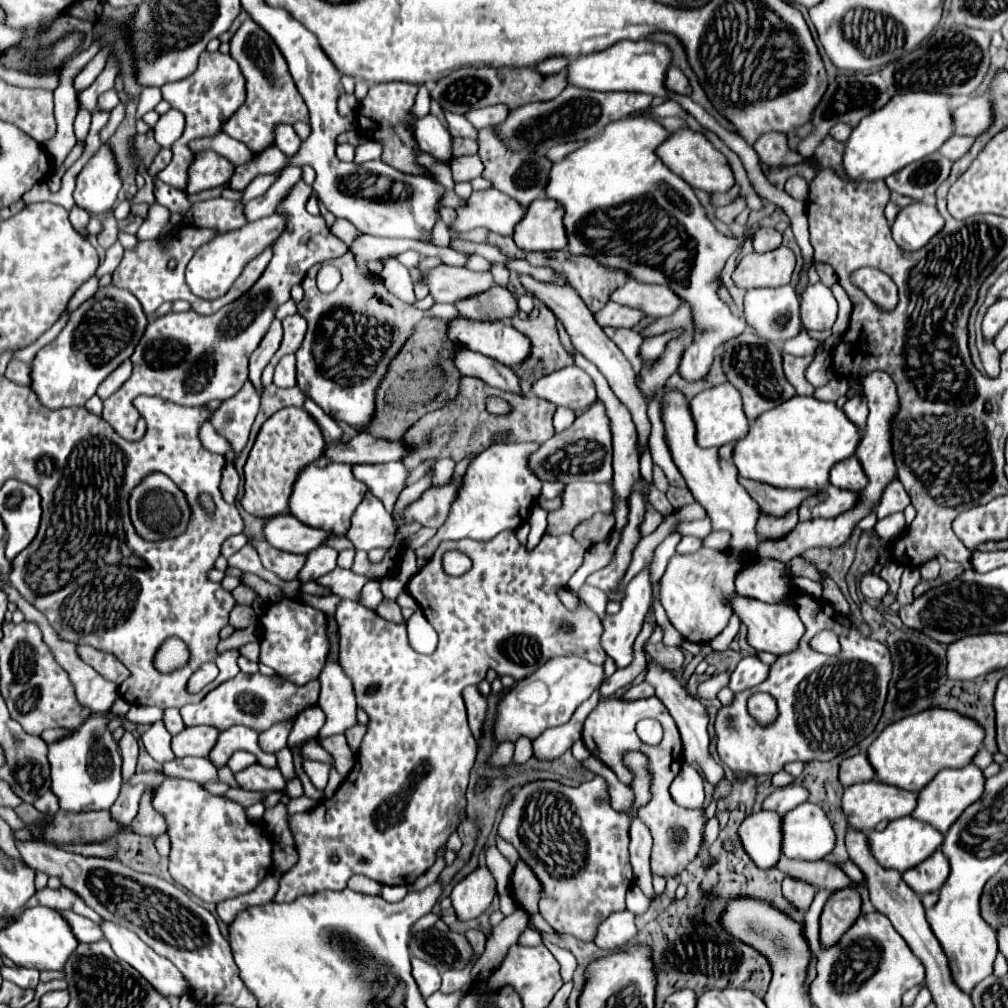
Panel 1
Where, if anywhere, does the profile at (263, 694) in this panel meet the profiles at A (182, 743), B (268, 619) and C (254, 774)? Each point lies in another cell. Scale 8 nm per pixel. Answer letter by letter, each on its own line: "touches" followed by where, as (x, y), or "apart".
A: touches (203, 724)
B: touches (293, 682)
C: apart

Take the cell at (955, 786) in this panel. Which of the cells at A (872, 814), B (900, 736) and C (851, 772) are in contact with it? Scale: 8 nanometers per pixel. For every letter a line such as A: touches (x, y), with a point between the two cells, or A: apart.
A: touches (916, 804)
B: touches (942, 769)
C: apart

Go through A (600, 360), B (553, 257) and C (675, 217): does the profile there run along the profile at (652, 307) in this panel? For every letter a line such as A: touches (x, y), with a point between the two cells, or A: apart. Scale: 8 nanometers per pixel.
A: apart
B: touches (618, 287)
C: touches (661, 284)

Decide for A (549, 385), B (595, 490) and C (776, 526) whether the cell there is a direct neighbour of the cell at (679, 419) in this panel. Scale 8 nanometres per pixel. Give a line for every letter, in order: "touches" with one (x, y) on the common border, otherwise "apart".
A: apart
B: apart
C: touches (755, 525)

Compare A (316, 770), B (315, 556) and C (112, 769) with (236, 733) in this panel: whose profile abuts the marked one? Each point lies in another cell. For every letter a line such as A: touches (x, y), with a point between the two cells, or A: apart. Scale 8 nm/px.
A: apart
B: apart
C: apart

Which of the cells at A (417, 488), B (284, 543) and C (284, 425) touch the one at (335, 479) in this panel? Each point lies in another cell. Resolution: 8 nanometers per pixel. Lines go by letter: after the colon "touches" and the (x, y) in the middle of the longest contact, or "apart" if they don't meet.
A: apart
B: touches (309, 525)
C: touches (294, 483)

